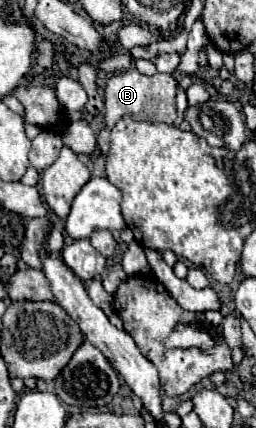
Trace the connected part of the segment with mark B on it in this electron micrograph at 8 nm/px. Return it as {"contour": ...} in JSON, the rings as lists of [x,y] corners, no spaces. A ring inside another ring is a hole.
{"contour":[[[130,68],[124,74],[116,74],[108,80],[104,88],[104,122],[106,128],[98,134],[98,148],[102,154],[108,152],[110,144],[110,130],[116,126],[116,122],[122,116],[130,116],[132,120],[148,120],[148,122],[164,122],[174,124],[176,122],[176,88],[178,80],[172,74],[156,74],[156,76],[144,76],[136,68]]]}

